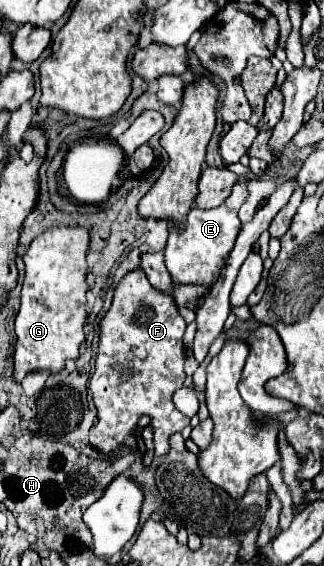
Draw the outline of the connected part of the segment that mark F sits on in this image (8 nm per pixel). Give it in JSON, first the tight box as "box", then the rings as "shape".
{"box":[90,269,190,455],"shape":[[[142,269],[128,271],[122,281],[114,289],[114,299],[110,309],[100,321],[100,341],[98,341],[98,357],[96,357],[96,369],[90,377],[90,391],[98,409],[98,425],[90,429],[90,443],[104,455],[116,451],[118,447],[128,451],[138,451],[138,441],[134,435],[134,429],[140,421],[140,417],[150,417],[150,427],[154,433],[154,447],[156,455],[168,453],[168,437],[176,431],[182,431],[186,425],[190,425],[190,417],[180,413],[174,403],[172,395],[176,389],[182,387],[186,373],[184,373],[184,331],[186,321],[180,317],[178,305],[174,297],[168,297],[168,293],[156,293],[152,285],[148,285],[148,277],[144,277]]]}

